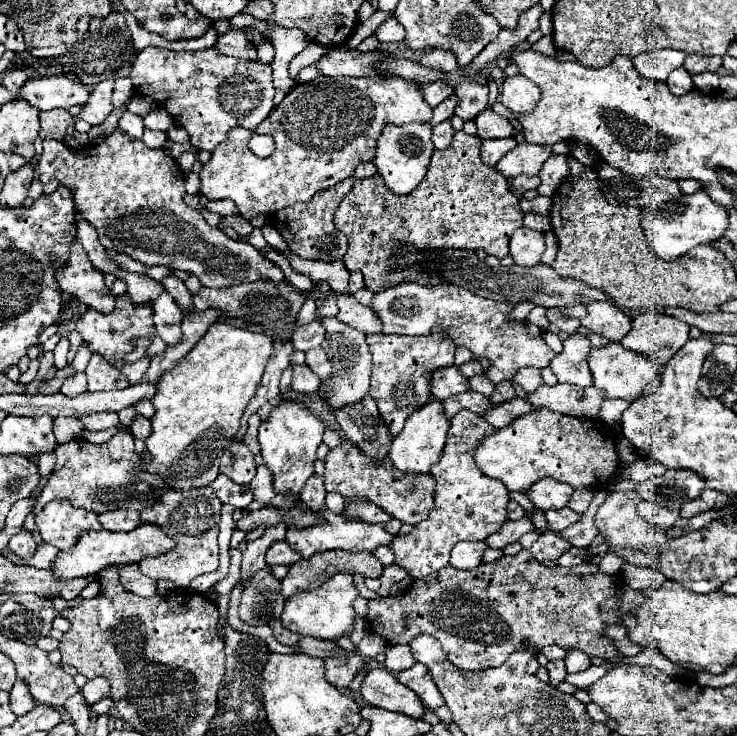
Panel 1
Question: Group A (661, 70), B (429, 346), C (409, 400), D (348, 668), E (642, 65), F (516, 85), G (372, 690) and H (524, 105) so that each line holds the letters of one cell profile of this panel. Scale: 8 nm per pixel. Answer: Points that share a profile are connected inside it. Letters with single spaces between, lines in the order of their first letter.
A E
B C
D
F H
G

